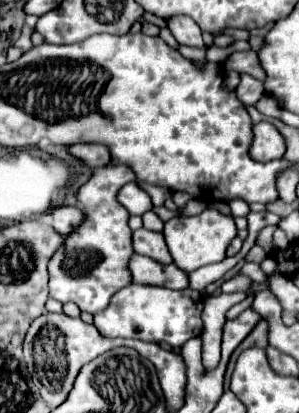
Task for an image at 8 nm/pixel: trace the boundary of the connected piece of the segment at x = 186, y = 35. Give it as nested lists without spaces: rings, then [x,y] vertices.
[[[174,16],[174,20],[166,20],[166,24],[168,24],[168,30],[174,34],[174,38],[180,44],[186,44],[186,46],[204,46],[202,30],[188,16]]]

